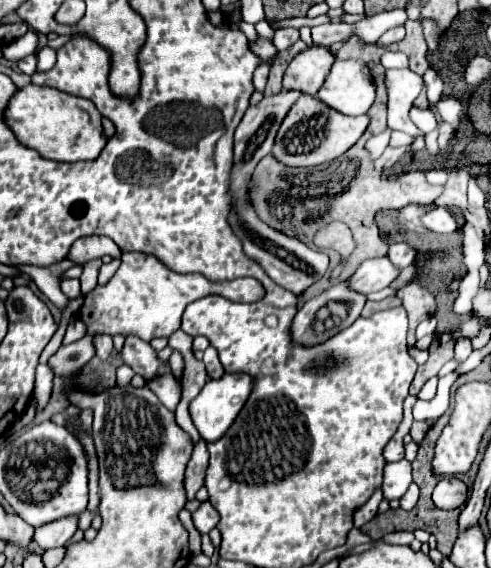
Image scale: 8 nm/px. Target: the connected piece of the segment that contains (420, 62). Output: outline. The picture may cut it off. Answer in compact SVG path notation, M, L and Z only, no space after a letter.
M408 19L405 29L406 35L401 40L401 48L404 48L407 56L410 56L410 69L422 75L428 69L428 61L426 61L428 45L423 33L422 21Z

